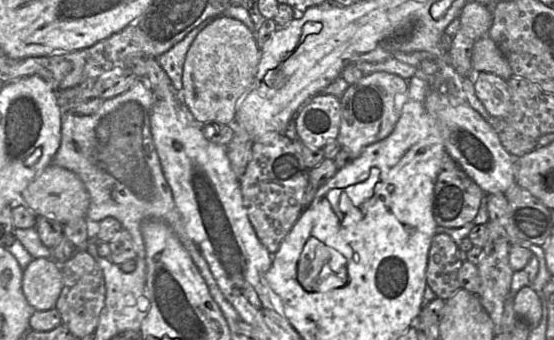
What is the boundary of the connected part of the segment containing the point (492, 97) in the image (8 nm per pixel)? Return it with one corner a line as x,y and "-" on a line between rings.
487,72
475,73
473,80
475,94
487,112
493,117
506,119
511,106
507,81

